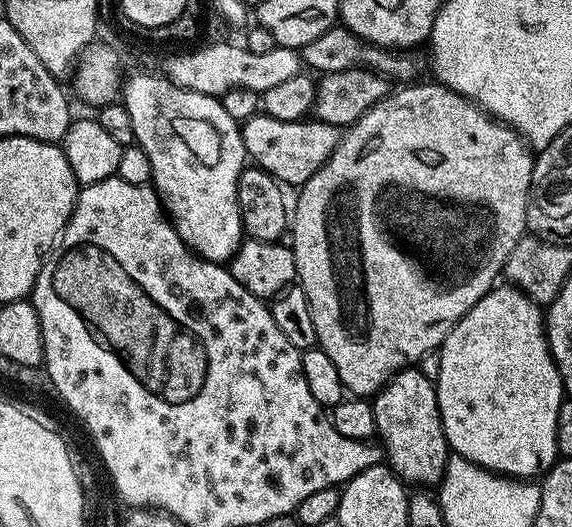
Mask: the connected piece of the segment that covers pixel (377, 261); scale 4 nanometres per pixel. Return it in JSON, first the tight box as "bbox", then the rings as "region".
{"bbox":[291,82,535,398],"region":[[[440,82],[421,83],[398,87],[401,88],[398,92],[396,89],[384,100],[377,101],[361,115],[360,120],[348,125],[331,158],[318,172],[311,174],[306,184],[300,185],[297,208],[295,204],[291,212],[297,280],[311,306],[311,322],[315,322],[317,344],[325,351],[327,358],[331,358],[335,370],[339,370],[339,382],[343,382],[346,393],[357,398],[376,396],[396,372],[416,365],[429,352],[437,352],[449,331],[473,309],[475,302],[479,302],[495,287],[504,273],[511,250],[515,250],[515,242],[519,242],[527,232],[525,219],[533,186],[535,159],[529,145],[515,129],[494,120],[466,96],[452,92]]]}

